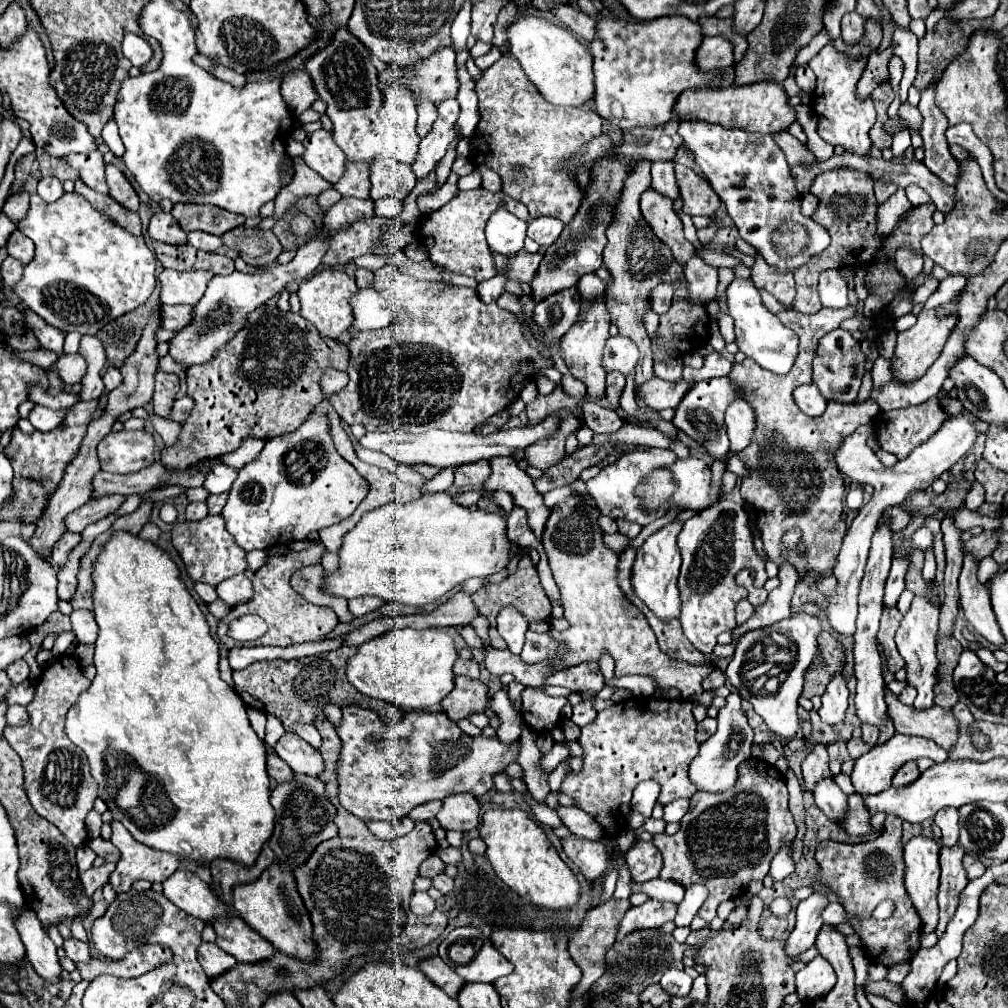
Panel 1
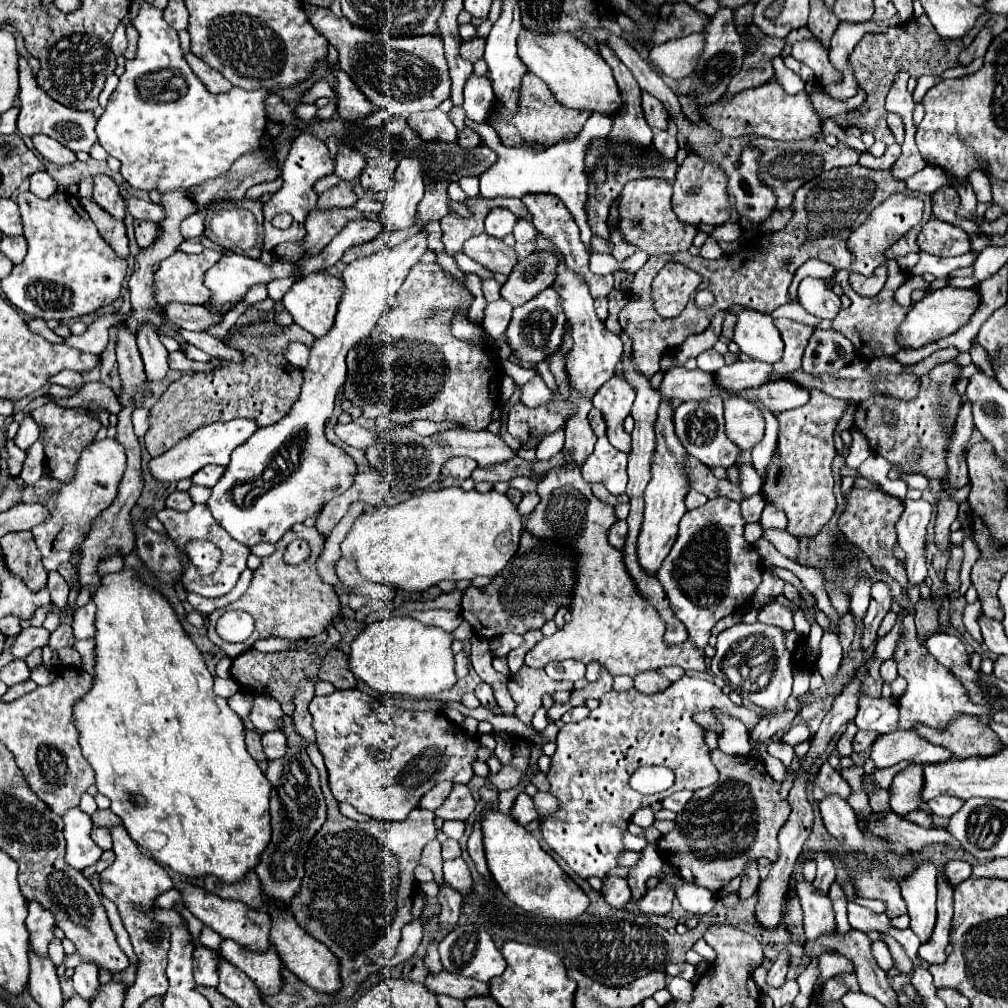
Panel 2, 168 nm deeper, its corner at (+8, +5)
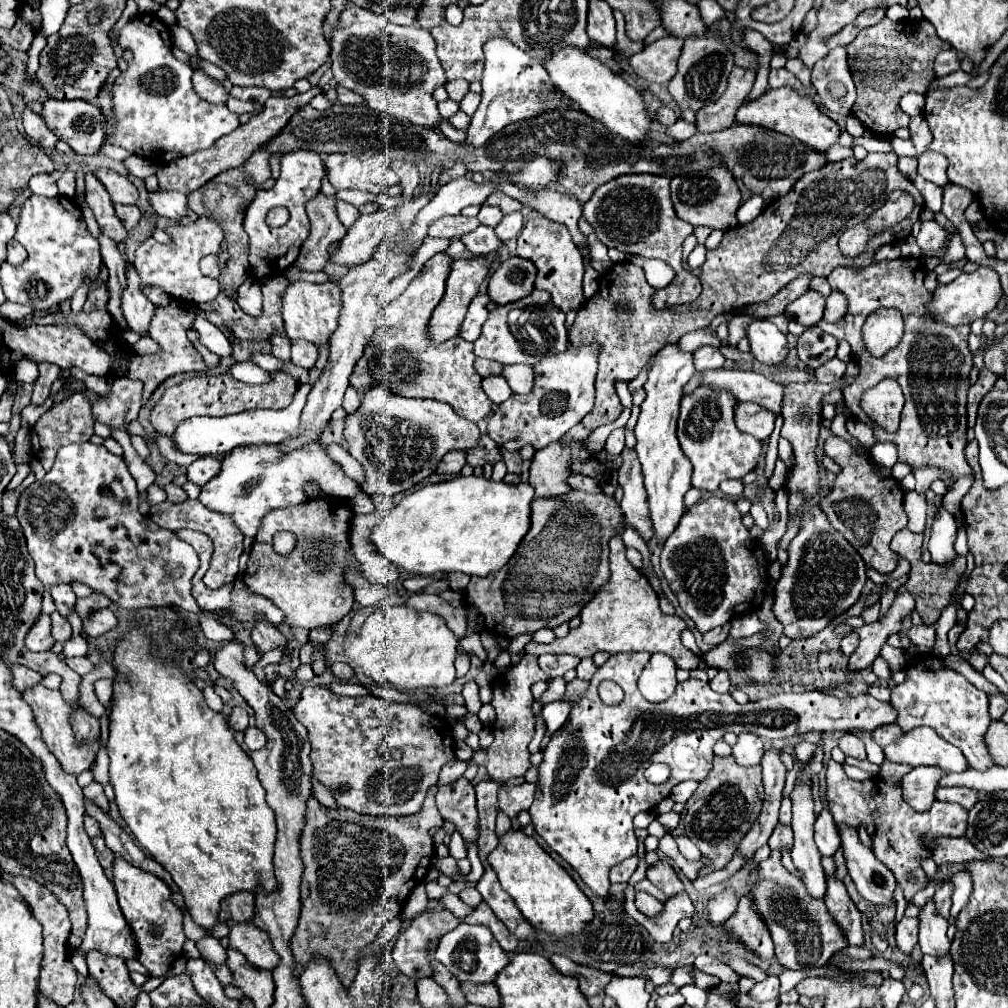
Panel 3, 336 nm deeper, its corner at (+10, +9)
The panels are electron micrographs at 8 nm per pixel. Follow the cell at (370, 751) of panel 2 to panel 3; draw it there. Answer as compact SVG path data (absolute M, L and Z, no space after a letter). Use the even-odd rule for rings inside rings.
M307 685L293 707L295 717L307 727L311 741L313 777L325 787L335 789L339 807L365 815L413 815L421 809L425 793L437 783L445 763L455 759L451 725L445 717L431 715L417 705L389 703L377 695L343 697L327 687Z

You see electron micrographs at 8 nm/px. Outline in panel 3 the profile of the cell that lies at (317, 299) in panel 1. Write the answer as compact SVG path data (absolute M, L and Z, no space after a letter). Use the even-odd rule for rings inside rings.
M295 281L291 283L281 297L281 315L285 321L285 333L291 341L307 339L315 345L325 345L331 333L337 329L337 321L341 317L341 287L339 283L307 283Z

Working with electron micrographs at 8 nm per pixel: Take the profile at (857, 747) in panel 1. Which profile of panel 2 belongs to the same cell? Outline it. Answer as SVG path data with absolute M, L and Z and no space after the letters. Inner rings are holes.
M859 731L859 733L855 735L855 741L853 741L853 751L857 751L857 753L869 751L877 737L879 737L877 731Z

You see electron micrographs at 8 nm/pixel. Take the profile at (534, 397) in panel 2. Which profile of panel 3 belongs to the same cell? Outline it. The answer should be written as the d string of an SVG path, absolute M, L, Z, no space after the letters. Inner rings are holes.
M505 365L503 377L507 379L513 393L529 393L533 387L533 367L529 365Z

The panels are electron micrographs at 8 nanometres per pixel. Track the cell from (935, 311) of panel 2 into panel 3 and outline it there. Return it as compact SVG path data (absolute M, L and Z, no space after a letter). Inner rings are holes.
M979 267L973 273L959 275L949 285L937 287L933 291L933 297L931 297L931 303L929 303L929 315L937 321L943 321L945 325L951 325L951 327L971 325L975 319L985 317L989 311L993 311L997 307L1001 295L1003 295L1003 289L1001 289L997 273L989 267Z

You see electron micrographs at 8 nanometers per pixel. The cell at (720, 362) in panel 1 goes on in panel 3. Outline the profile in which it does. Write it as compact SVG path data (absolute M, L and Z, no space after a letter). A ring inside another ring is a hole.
M703 345L703 347L699 347L699 349L693 351L693 361L695 361L695 369L697 371L705 371L705 369L723 367L725 357L721 355L721 351L717 347Z

